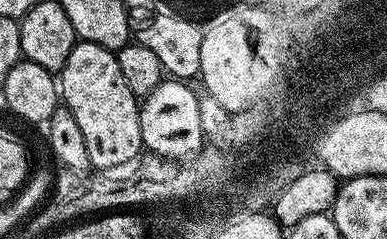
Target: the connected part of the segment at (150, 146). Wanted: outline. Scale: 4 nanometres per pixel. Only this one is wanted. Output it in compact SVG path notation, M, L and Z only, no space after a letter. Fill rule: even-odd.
M164 80L141 99L138 120L142 144L147 151L166 160L186 160L199 153L197 142L203 141L200 122L199 95L189 90L182 80Z

